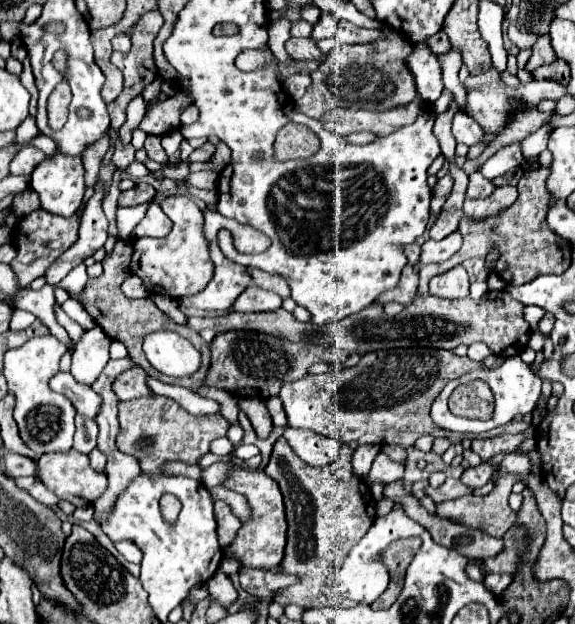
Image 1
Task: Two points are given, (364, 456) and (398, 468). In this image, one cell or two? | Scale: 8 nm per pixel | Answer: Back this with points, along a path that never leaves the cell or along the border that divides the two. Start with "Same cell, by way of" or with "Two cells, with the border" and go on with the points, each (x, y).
Two cells, with the border (365, 480), (365, 478), (370, 473), (370, 469), (372, 469), (374, 459), (376, 459), (376, 455), (381, 450)

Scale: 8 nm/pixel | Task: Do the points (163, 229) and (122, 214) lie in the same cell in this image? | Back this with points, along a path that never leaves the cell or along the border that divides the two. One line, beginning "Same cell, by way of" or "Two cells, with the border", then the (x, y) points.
Two cells, with the border (132, 241), (131, 234), (134, 227), (144, 219), (144, 215), (148, 211), (148, 205), (154, 203)

